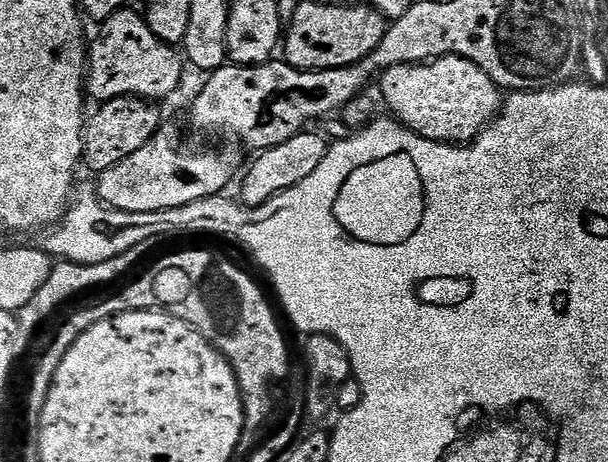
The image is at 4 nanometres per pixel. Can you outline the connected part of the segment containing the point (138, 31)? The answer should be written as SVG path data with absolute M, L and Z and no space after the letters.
M121 10L99 25L100 44L91 45L86 56L86 92L96 102L135 96L160 102L180 84L185 61L171 44L163 44L150 30L147 19L136 12Z

